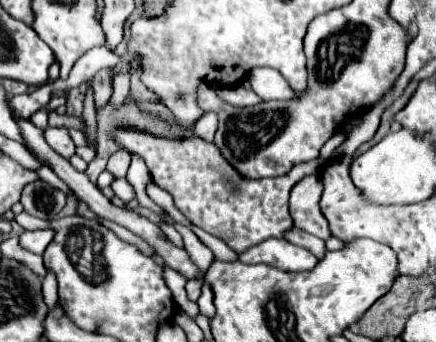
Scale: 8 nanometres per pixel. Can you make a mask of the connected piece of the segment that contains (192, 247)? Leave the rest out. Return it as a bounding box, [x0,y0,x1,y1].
[161,215,214,276]

